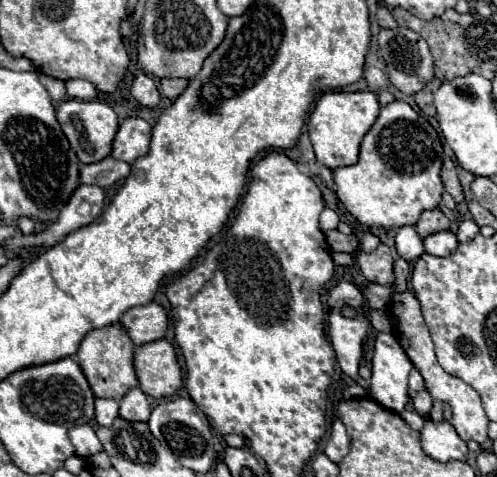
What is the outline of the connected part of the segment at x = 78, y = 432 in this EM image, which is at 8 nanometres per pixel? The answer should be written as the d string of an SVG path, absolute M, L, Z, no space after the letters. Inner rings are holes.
M82 424L82 426L72 428L72 430L68 432L68 438L70 438L70 442L74 444L78 456L88 458L88 456L92 456L92 454L96 454L96 452L102 450L102 444L100 444L96 432L94 432L88 424Z

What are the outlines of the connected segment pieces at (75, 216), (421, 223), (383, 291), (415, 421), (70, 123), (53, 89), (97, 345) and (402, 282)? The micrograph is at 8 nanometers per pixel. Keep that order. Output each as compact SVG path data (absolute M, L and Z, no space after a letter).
M80 184L66 206L62 208L58 220L54 224L48 224L40 234L36 236L24 236L18 232L12 240L6 240L2 246L4 248L20 248L20 246L30 246L30 244L42 244L42 246L52 246L60 240L64 240L70 232L92 224L104 208L104 190L96 184Z
M436 208L436 210L426 210L420 220L416 222L416 232L426 238L434 232L440 232L440 230L448 230L448 218Z
M370 284L370 286L366 288L366 292L364 292L368 306L374 308L374 310L384 310L384 308L388 306L390 294L392 294L392 288L386 288L386 286L374 286L374 284Z
M404 410L400 413L402 419L415 431L420 432L424 426L425 419L414 411Z
M64 100L56 110L56 118L58 118L62 132L66 134L72 150L78 154L80 162L84 162L84 164L100 162L102 158L106 158L110 154L112 140L118 130L118 116L114 122L114 110L108 104L84 102L84 100Z
M40 74L40 82L42 82L42 86L48 90L48 94L54 100L64 100L66 98L66 88L64 88L64 82L62 80L52 78L52 76L46 76L46 74Z
M112 324L106 328L90 330L84 336L74 360L82 368L96 398L120 400L130 388L138 386L138 378L136 378L134 366L132 366L132 354L134 354L132 340L126 336L126 332L122 330L120 324Z
M398 258L396 260L396 266L394 266L394 274L396 274L396 290L404 290L408 286L408 272L410 272L410 266L406 260Z

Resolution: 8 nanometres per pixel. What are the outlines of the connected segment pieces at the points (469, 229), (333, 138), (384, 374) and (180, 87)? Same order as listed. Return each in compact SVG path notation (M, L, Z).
M466 220L466 222L460 224L456 236L458 236L458 242L470 242L478 232L480 232L480 228L476 226L476 222L474 220Z
M326 92L308 116L308 134L316 152L318 162L328 168L350 166L358 160L358 150L364 134L372 128L380 112L378 96L374 92Z
M378 334L372 356L372 396L388 410L402 412L410 402L408 374L412 362L392 334Z
M164 78L162 80L162 94L168 96L170 100L178 98L188 86L188 80L186 78Z

